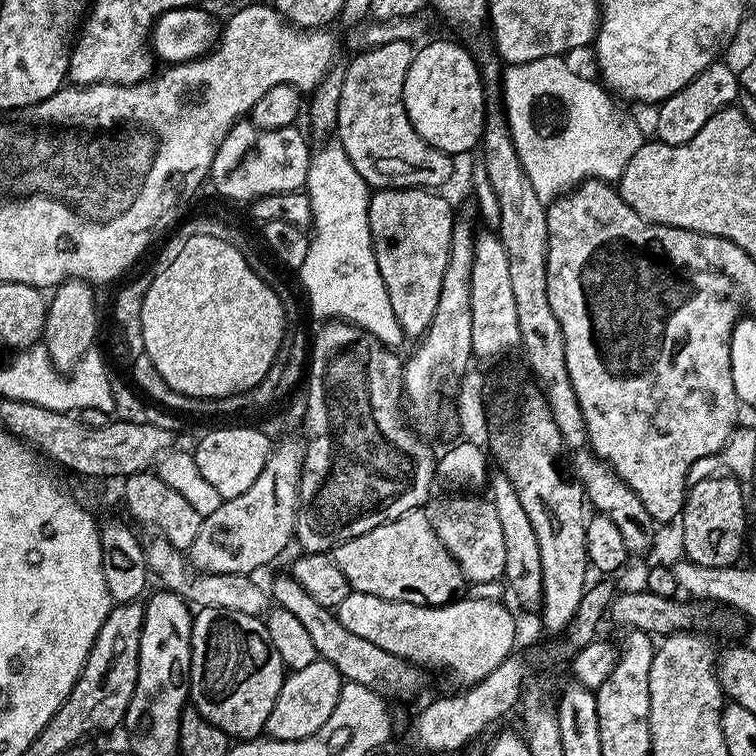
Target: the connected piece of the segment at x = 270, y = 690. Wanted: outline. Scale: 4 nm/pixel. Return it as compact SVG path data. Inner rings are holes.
M218 607L202 608L195 613L188 679L190 704L206 722L214 722L233 741L255 740L264 732L266 718L274 710L285 675L282 658L269 640L268 629L260 616Z

